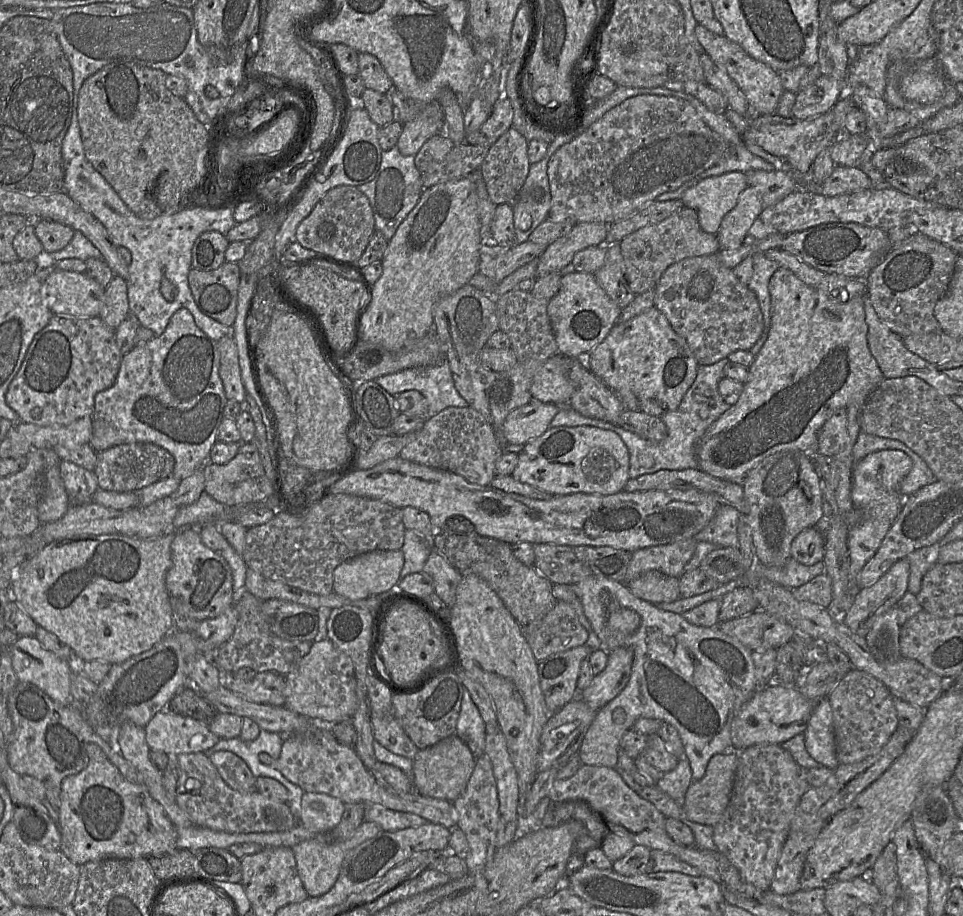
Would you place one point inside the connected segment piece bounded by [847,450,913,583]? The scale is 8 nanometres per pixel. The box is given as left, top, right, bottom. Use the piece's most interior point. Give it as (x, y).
(876, 478)

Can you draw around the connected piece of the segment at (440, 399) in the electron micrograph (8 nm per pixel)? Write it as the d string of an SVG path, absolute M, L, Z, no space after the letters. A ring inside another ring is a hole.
M446 357L441 364L408 368L375 380L391 395L417 390L428 403L426 418L430 418L447 407L467 407L469 404L457 391Z

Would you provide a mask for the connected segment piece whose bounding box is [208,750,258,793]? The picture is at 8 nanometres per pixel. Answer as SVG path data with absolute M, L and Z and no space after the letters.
M220 750L208 755L223 780L233 789L242 793L258 791L256 777L243 759L230 751Z

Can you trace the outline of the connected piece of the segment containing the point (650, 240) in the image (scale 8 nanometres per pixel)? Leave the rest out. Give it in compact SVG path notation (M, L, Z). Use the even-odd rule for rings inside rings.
M686 206L660 222L632 232L618 245L624 259L627 285L635 294L655 290L670 265L689 257L715 254L721 249L717 236L703 231L696 212Z

